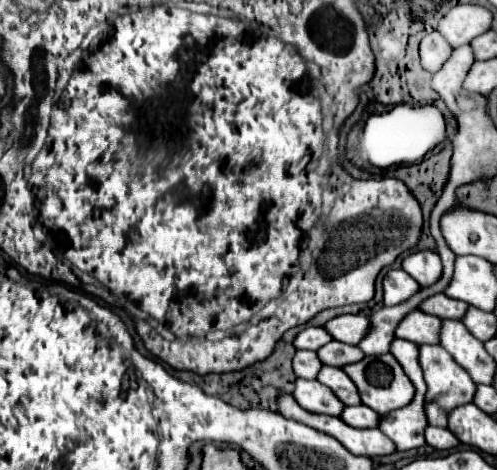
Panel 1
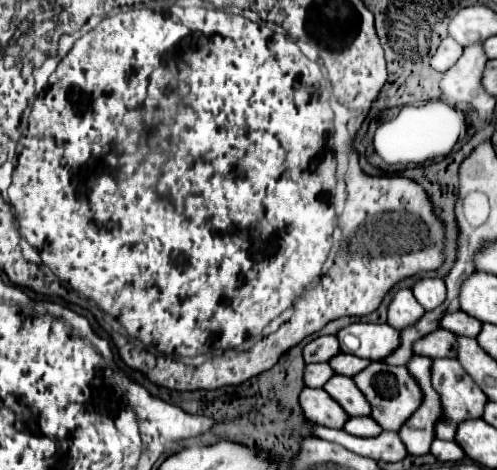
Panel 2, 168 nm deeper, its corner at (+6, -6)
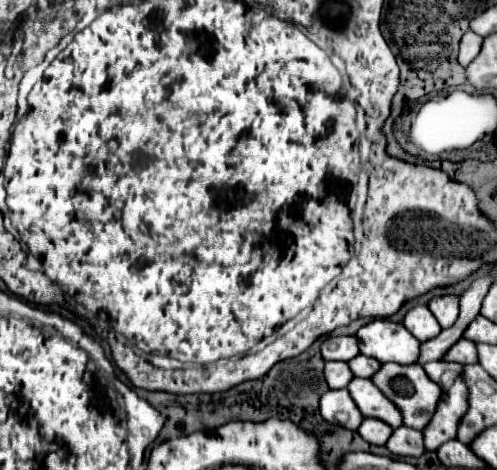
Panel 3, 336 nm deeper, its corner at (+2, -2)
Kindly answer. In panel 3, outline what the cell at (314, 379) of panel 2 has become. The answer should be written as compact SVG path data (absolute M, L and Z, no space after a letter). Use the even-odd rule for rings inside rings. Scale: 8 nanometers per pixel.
M327 361L325 363L325 379L331 389L345 389L351 383L353 373L351 373L349 365L343 361Z

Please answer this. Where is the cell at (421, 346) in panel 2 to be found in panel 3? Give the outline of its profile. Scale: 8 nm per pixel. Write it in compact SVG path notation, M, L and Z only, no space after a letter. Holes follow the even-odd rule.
M461 339L451 351L445 355L445 361L455 361L461 365L473 365L479 361L477 357L477 347L475 343L469 343L469 339Z

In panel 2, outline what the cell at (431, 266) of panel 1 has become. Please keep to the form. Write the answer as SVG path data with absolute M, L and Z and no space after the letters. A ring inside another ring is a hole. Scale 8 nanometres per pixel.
M439 277L415 279L415 283L413 283L413 295L417 297L417 301L427 311L435 309L437 305L441 305L445 301L445 283Z

